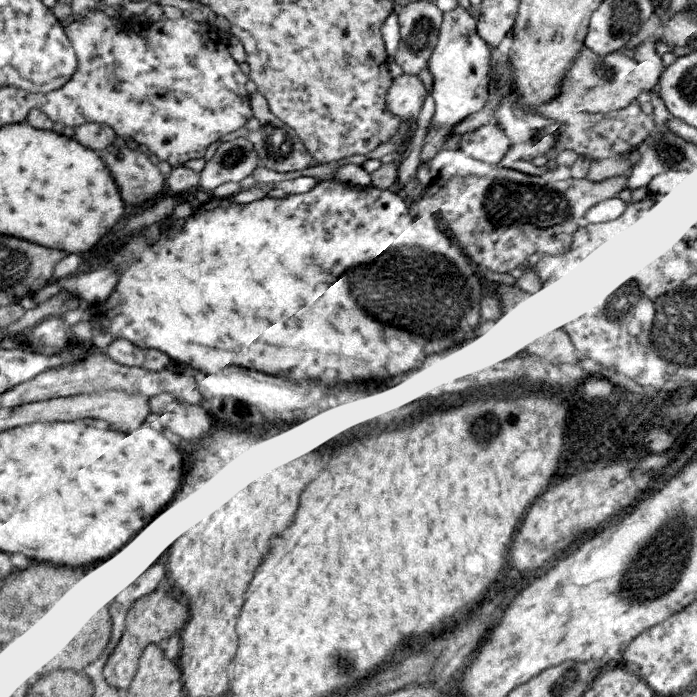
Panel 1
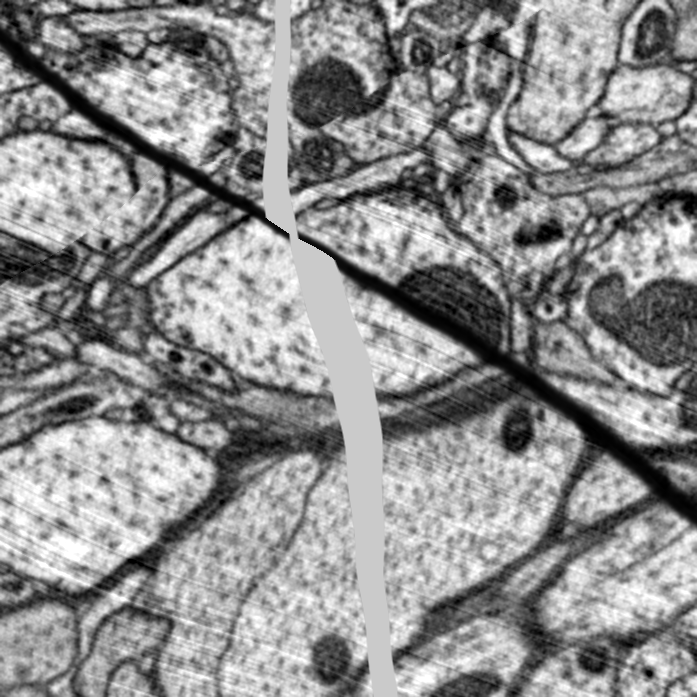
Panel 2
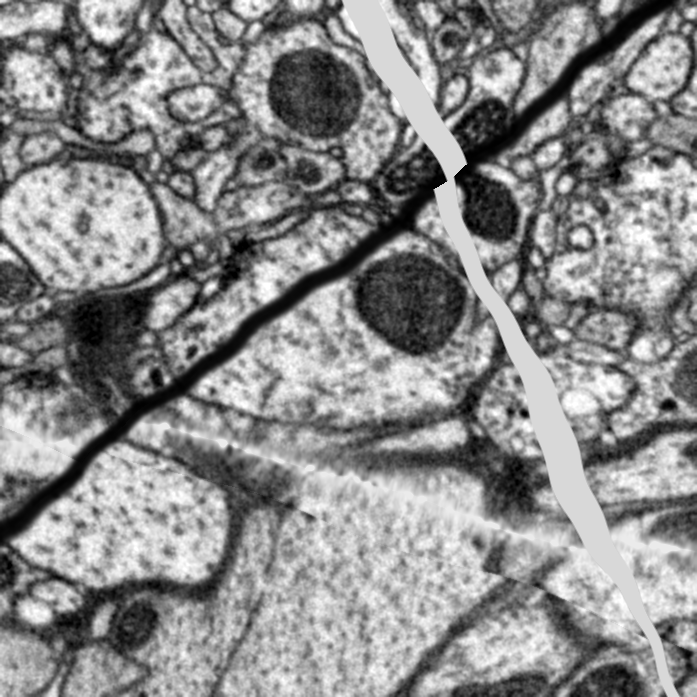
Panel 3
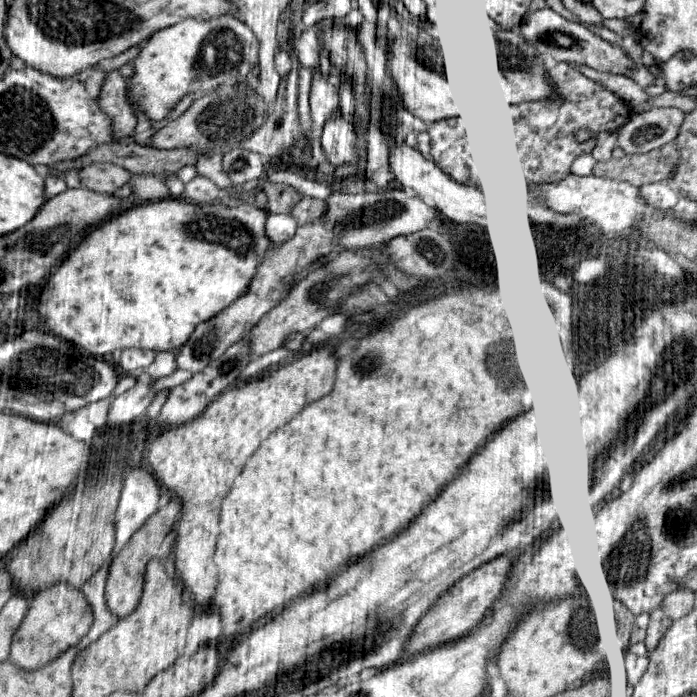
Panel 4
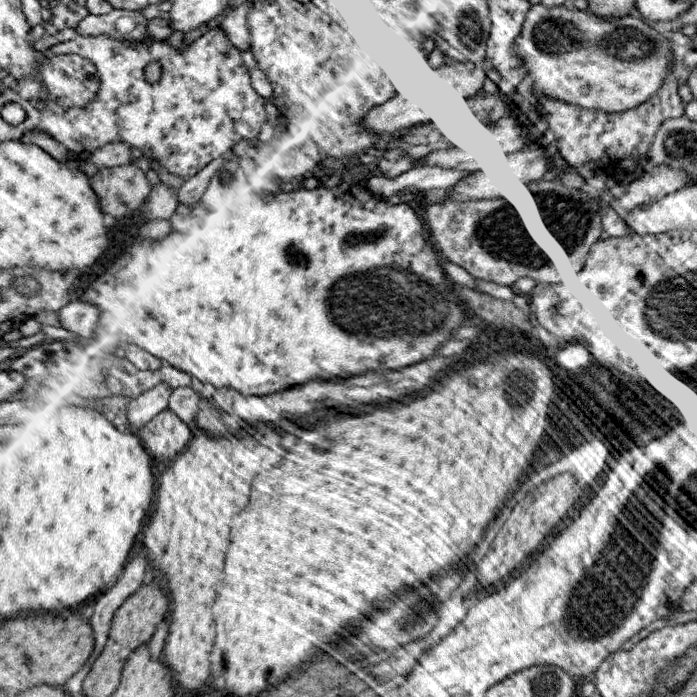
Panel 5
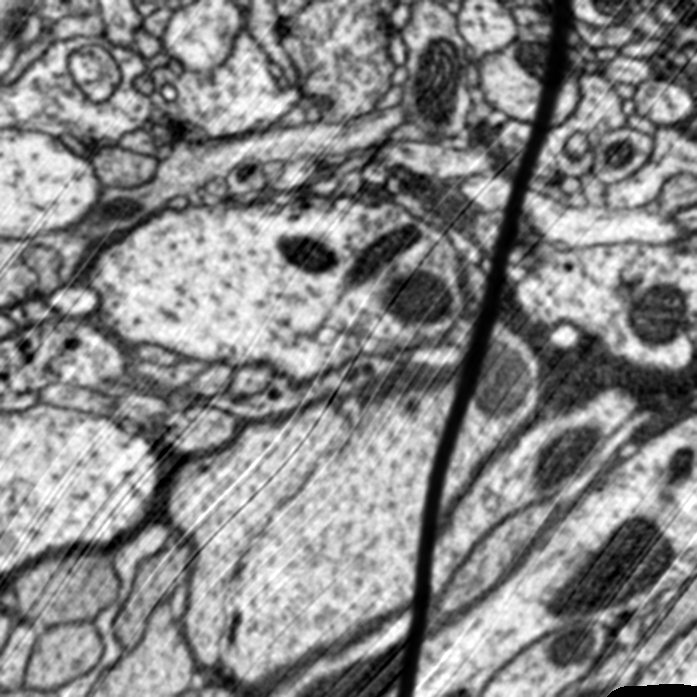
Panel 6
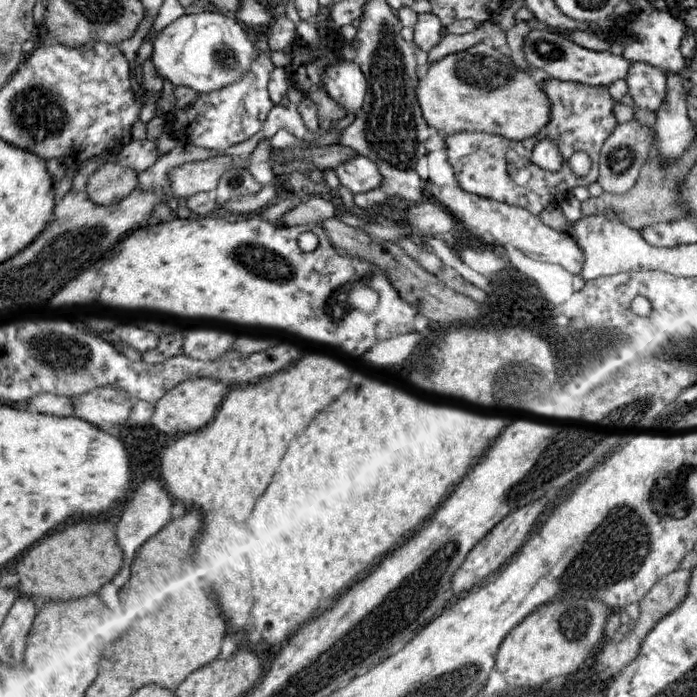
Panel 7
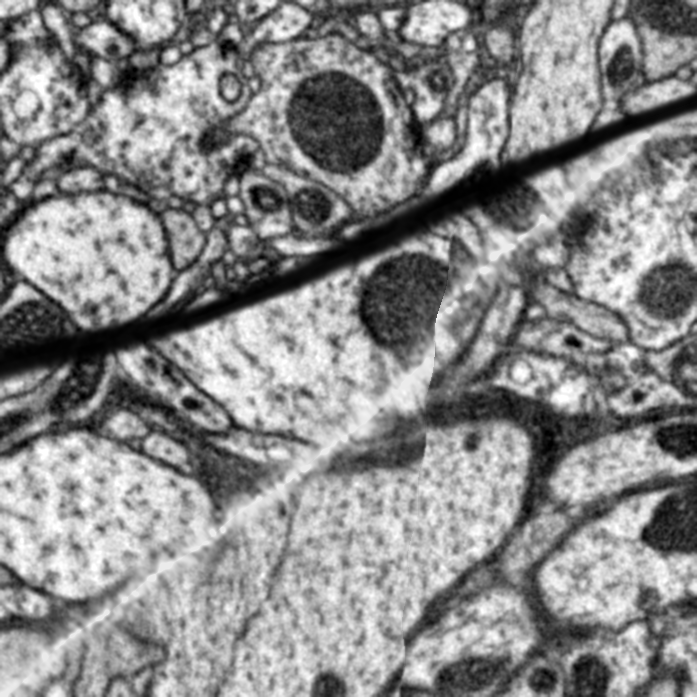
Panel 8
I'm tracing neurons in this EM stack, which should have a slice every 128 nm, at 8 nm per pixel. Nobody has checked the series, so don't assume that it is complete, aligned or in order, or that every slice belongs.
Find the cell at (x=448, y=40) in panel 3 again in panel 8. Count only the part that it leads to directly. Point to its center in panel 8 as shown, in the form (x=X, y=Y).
(x=430, y=82)

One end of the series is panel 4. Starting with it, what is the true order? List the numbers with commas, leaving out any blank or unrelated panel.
4, 7, 6, 5, 1, 2, 8, 3

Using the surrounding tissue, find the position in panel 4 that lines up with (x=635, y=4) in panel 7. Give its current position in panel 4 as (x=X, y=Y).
(x=674, y=7)

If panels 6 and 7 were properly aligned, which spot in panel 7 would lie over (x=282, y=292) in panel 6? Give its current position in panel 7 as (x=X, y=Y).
(x=263, y=315)

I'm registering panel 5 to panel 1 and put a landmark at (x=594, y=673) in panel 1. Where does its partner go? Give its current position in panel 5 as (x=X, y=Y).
(x=565, y=692)

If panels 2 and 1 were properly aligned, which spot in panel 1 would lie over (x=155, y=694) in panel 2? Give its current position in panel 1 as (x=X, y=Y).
(x=169, y=696)

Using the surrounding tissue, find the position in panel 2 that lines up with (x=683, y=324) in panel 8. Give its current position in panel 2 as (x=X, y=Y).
(x=688, y=361)

